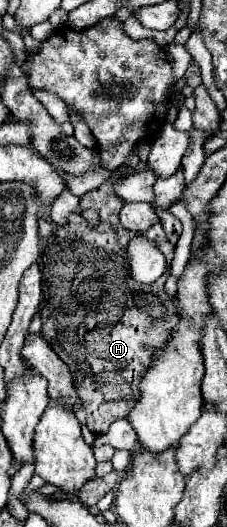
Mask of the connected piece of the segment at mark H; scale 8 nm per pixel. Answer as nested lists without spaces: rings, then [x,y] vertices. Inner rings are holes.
[[[112,175],[98,189],[82,195],[78,213],[70,217],[70,223],[66,227],[58,227],[56,233],[48,237],[46,249],[42,253],[42,335],[46,341],[50,341],[50,347],[56,351],[56,355],[70,367],[78,399],[82,401],[88,415],[86,425],[94,435],[104,435],[114,421],[128,417],[130,409],[138,403],[140,381],[144,373],[150,369],[154,353],[170,341],[174,327],[180,321],[176,299],[164,291],[168,273],[164,273],[158,281],[150,285],[138,283],[130,275],[128,243],[134,237],[134,233],[120,225],[118,213],[124,207],[124,203],[112,191],[112,181],[120,177],[122,175]],[[90,207],[96,209],[100,215],[96,227],[90,227],[80,213]]]

